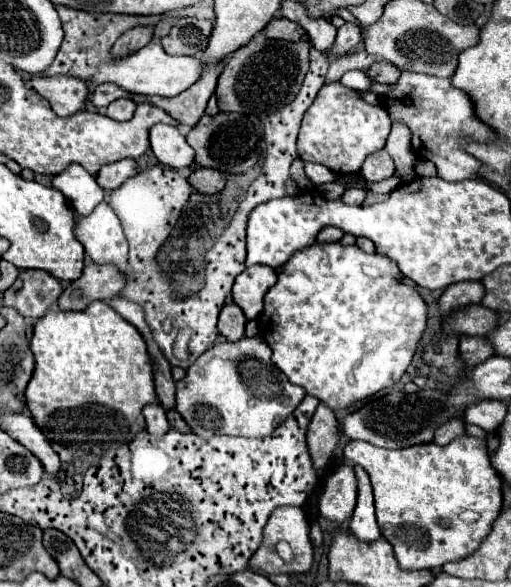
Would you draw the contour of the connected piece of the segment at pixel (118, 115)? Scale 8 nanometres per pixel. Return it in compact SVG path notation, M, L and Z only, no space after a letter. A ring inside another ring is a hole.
M121 97L121 99L115 99L109 107L107 107L107 115L115 121L127 121L131 119L135 113L135 101L133 99L127 99L127 97Z

